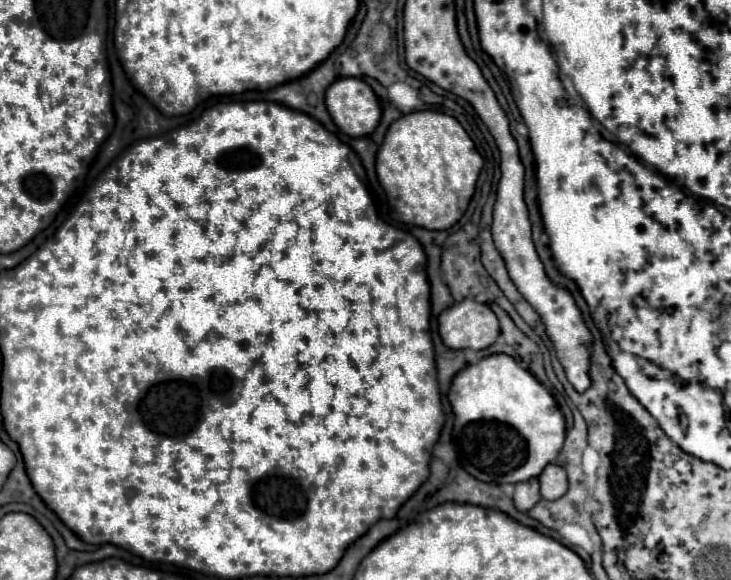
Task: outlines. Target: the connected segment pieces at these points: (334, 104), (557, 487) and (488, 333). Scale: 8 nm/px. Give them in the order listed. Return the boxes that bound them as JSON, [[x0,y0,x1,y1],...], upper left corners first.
[[326,78,382,136],[538,464,568,500],[438,298,500,350]]

